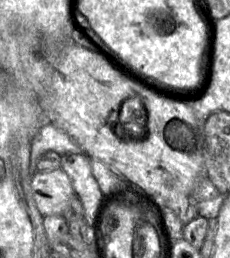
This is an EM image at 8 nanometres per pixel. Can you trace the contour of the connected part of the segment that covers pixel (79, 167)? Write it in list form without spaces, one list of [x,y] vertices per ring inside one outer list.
[[[83,153],[61,155],[61,169],[70,178],[75,195],[83,206],[86,221],[91,225],[103,193],[92,173],[90,158]]]

